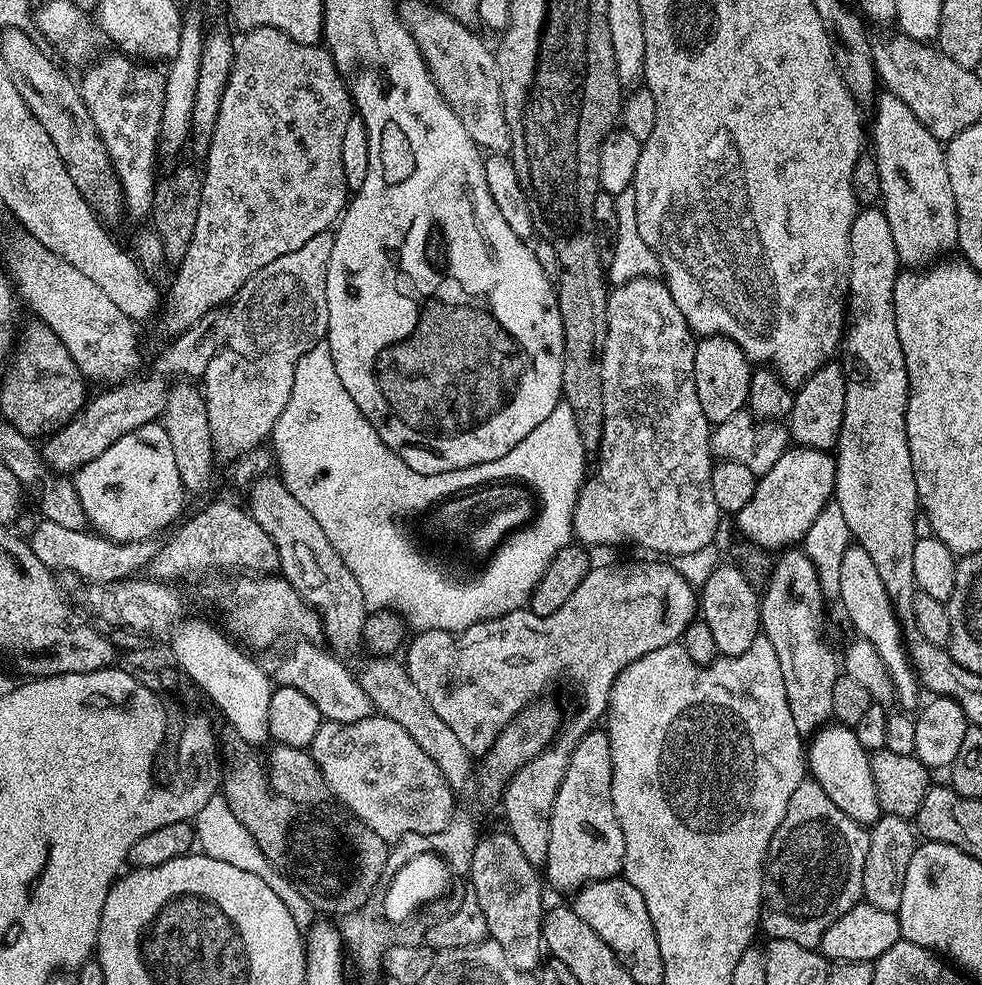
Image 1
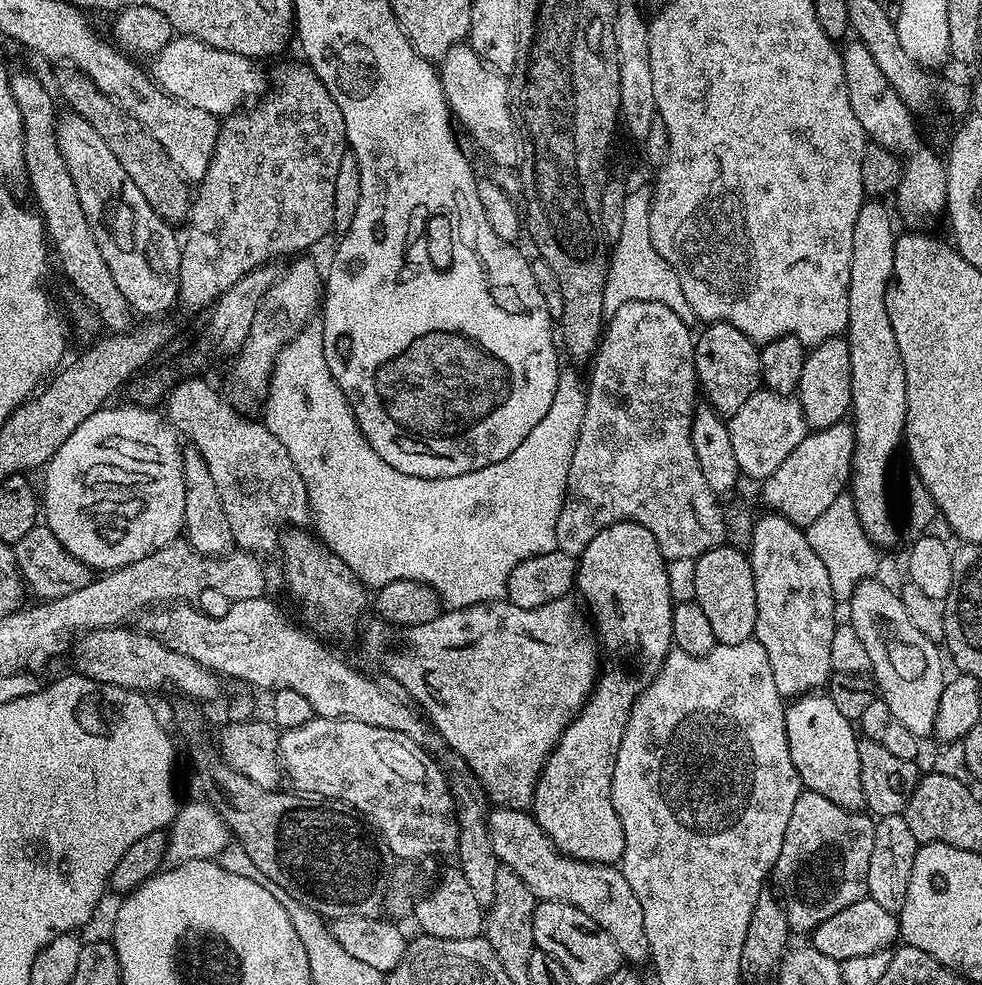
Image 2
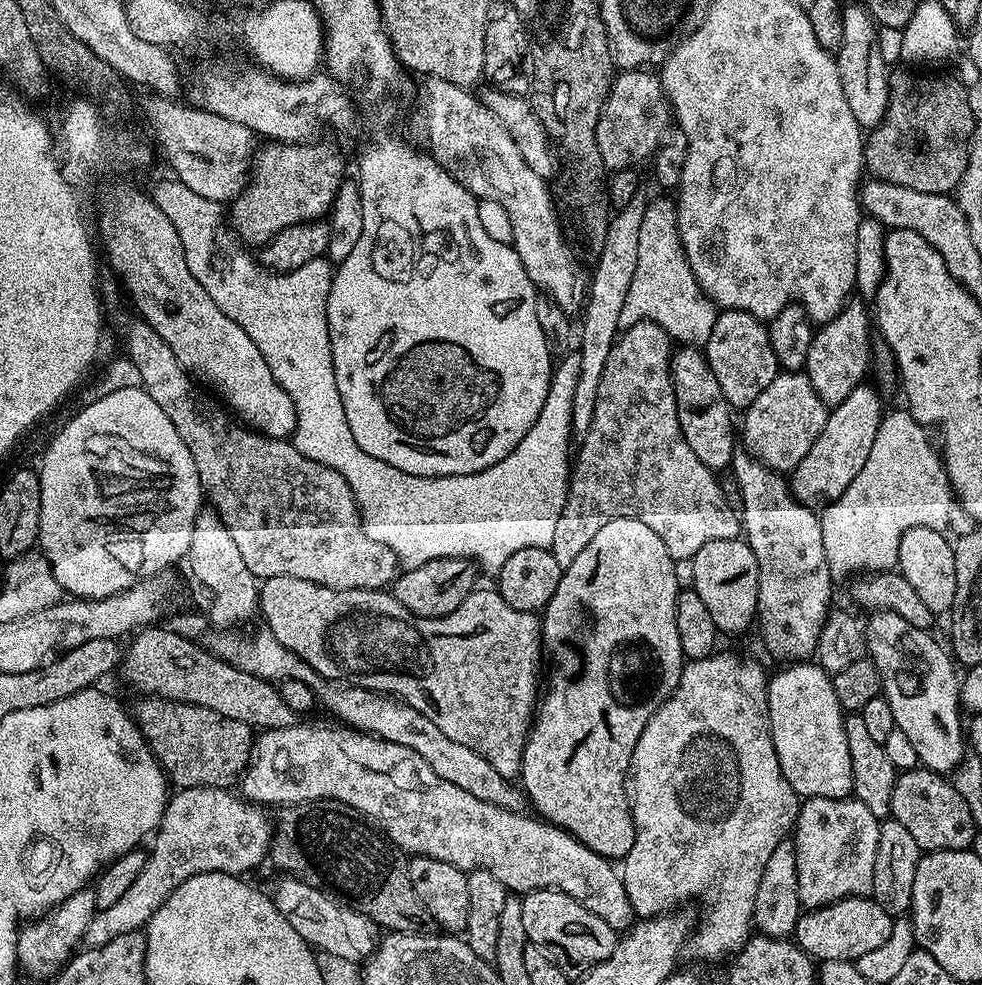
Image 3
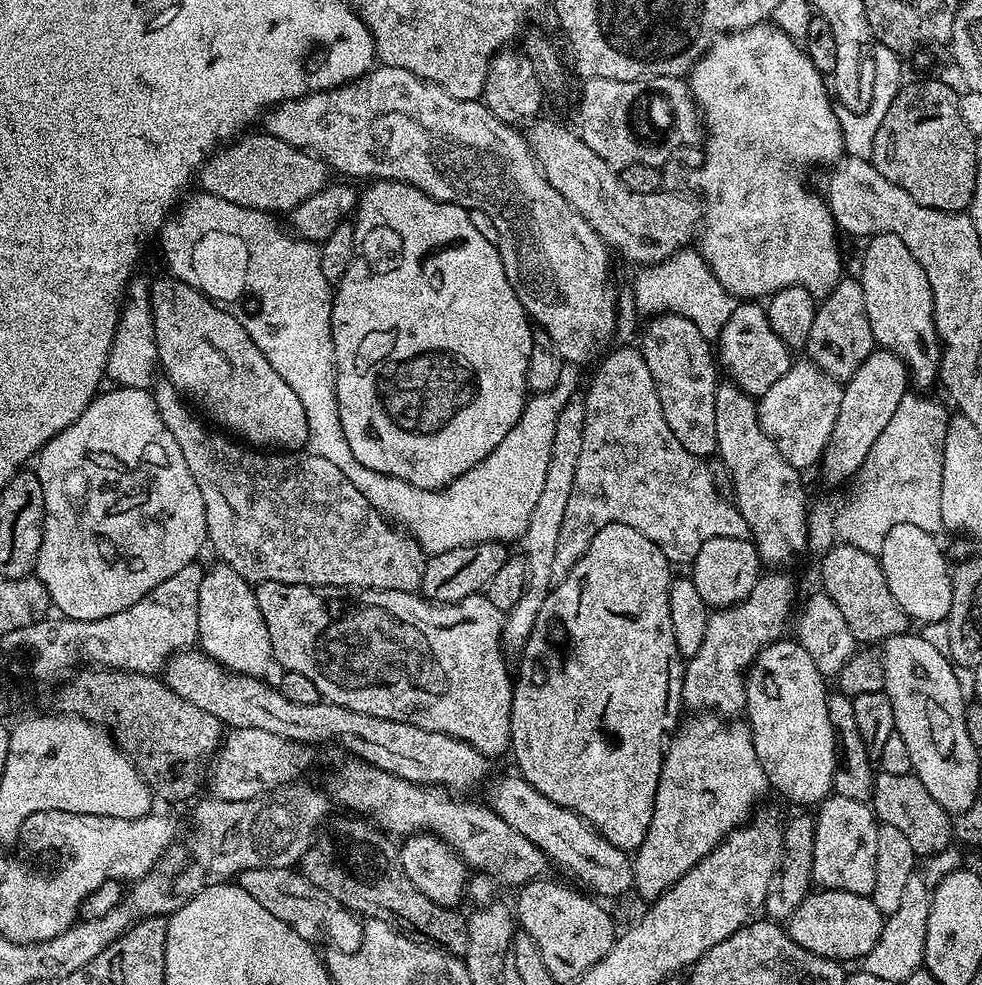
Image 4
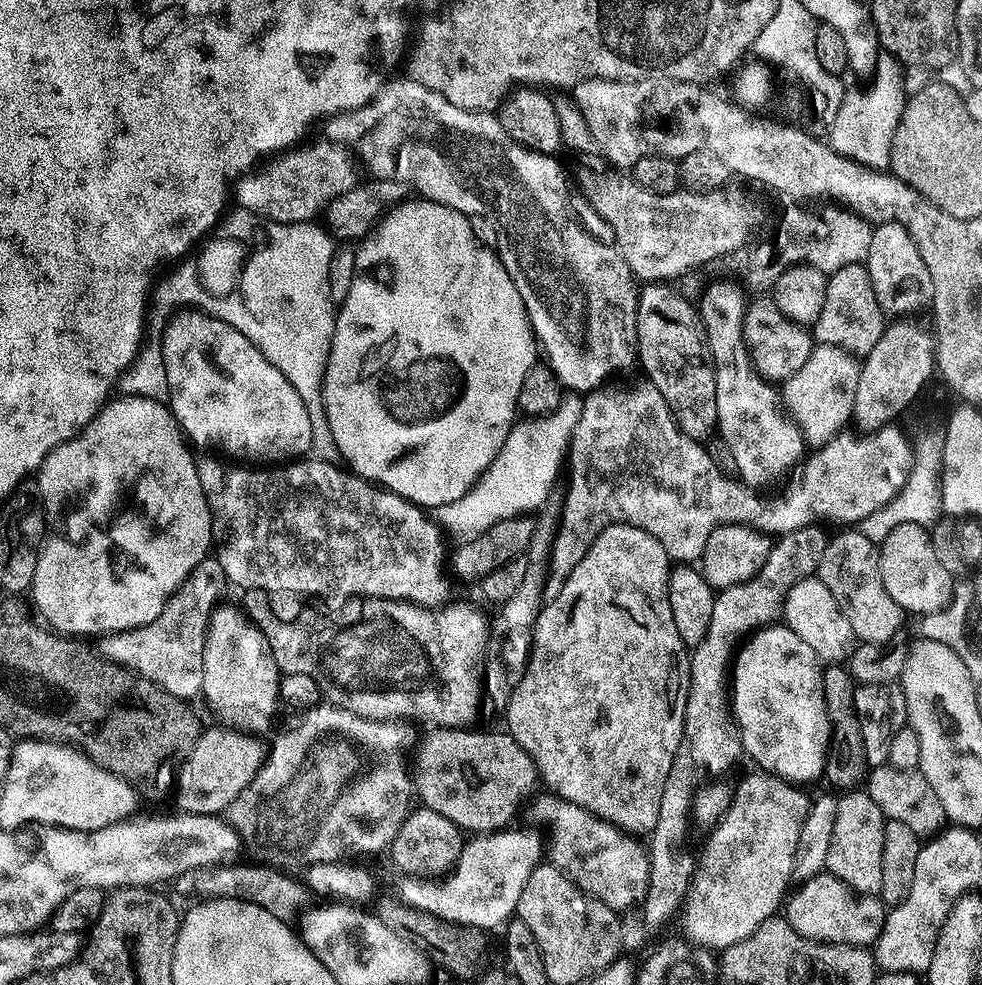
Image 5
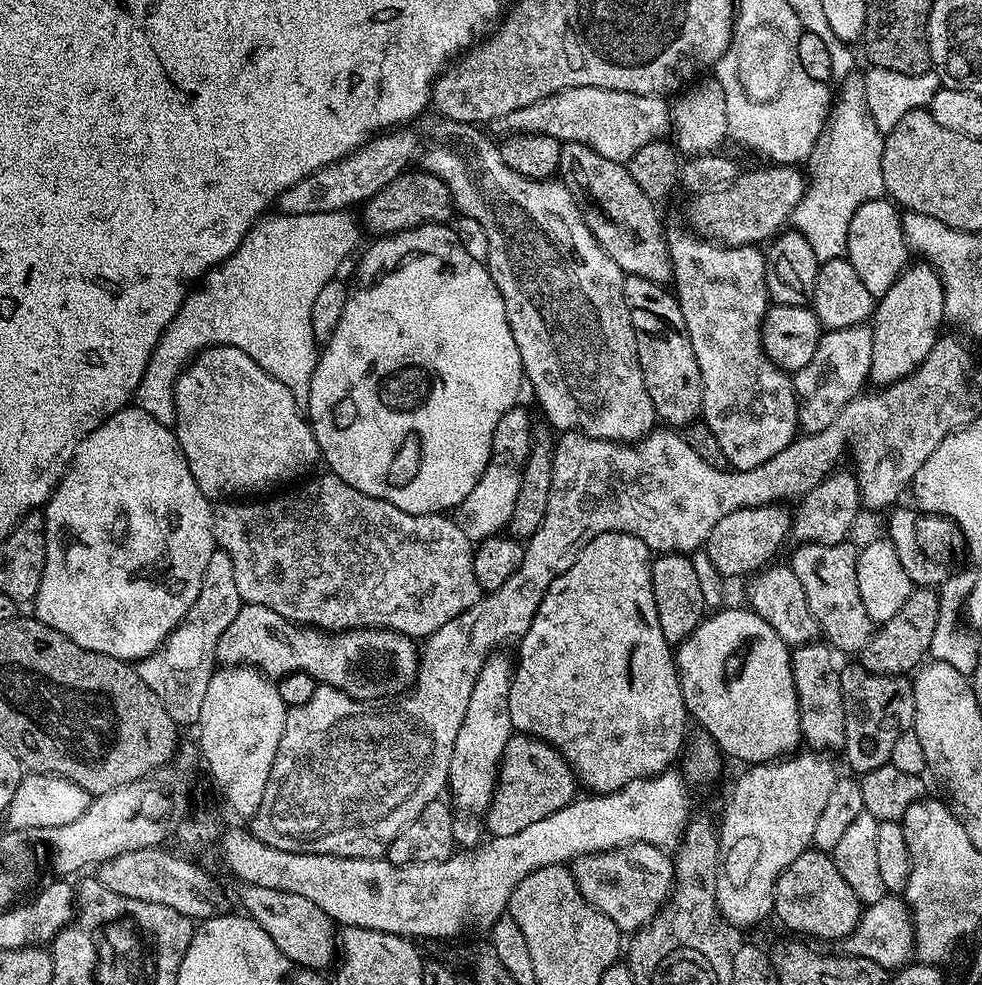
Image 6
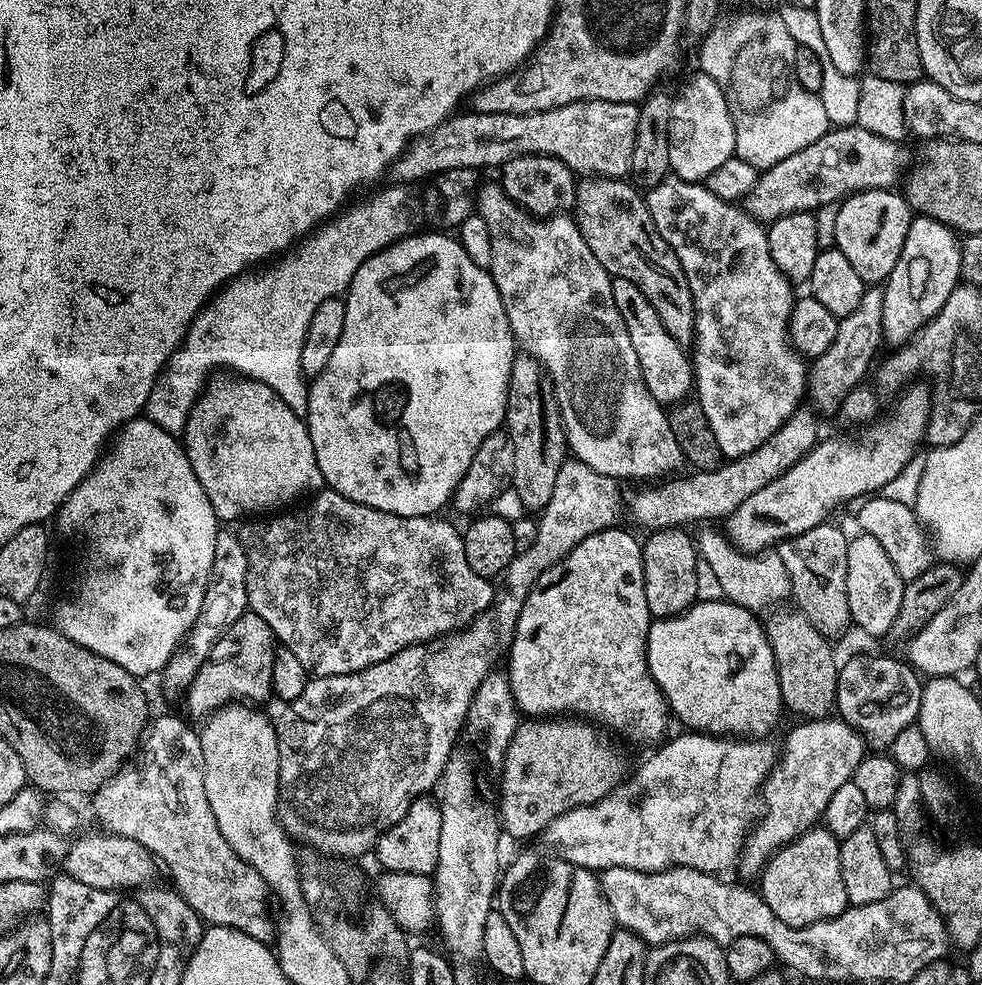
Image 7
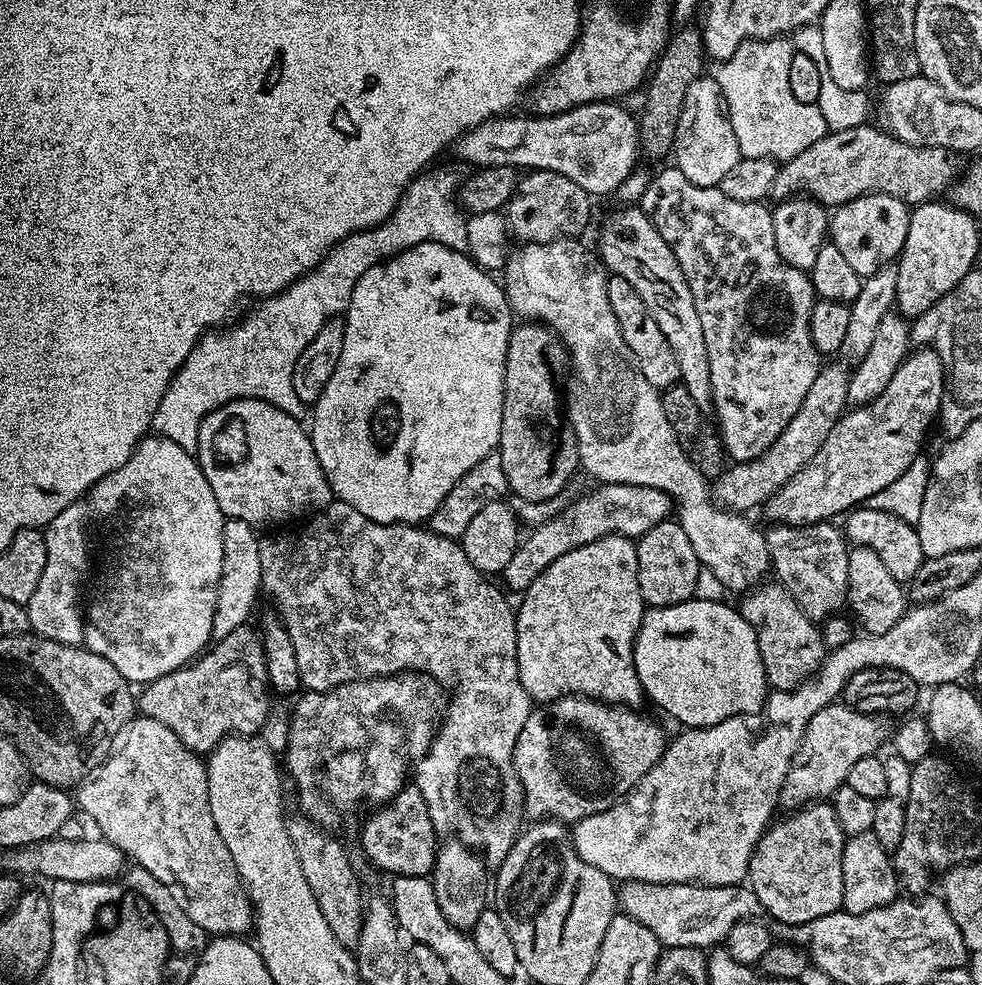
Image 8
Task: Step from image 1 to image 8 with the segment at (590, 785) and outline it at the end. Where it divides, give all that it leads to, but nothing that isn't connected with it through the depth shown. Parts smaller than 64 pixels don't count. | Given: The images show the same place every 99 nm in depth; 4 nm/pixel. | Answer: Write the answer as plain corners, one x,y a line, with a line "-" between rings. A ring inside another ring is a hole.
607,536
598,538
586,546
578,546
562,558
550,562
546,570
538,578
534,578
532,585
522,594
524,600
515,609
516,614
516,657
518,658
518,678
526,690
526,694
533,702
547,702
557,700
563,696
588,696
591,700
602,700
605,704
618,704
621,706
636,706
639,700
645,699
644,687
636,673
634,666
634,646
636,635
640,629
640,623
646,611
646,605
642,598
642,590
638,586
638,554
635,543
626,536

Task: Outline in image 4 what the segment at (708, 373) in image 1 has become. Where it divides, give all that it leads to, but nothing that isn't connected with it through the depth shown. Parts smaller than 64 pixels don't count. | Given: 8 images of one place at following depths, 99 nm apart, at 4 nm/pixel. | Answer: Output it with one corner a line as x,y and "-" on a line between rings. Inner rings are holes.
740,302
730,314
730,318
726,322
726,326
722,326
722,334
718,341
718,364
721,369
728,371
727,379
733,384
737,384
747,396
759,398
766,394
766,390
770,390
770,386
774,386
774,382
778,382
778,378
782,378
782,374
786,374
786,370
790,370
794,363
793,349
786,346
786,342
782,342
782,338
778,338
778,334
774,334
774,326
770,326
768,314
765,305
760,302

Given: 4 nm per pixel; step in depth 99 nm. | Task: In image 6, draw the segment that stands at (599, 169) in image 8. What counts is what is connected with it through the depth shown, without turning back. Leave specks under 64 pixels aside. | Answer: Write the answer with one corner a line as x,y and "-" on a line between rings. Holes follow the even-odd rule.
574,87
514,110
497,121
496,126
508,134
550,136
563,143
586,145
610,161
626,164
642,146
665,139
671,133
672,110
665,102
661,96
636,95
600,87
-
398,130
395,132
384,132
369,140
363,147
357,148
350,155
336,160
332,164
312,172
306,179
296,183
280,196
278,201
279,211
283,215
293,216
294,214
336,212
351,209
352,204
356,206
363,204
372,196
376,196
378,190
384,189
386,185
403,175
412,165
414,158
419,157
420,145
417,138
408,130

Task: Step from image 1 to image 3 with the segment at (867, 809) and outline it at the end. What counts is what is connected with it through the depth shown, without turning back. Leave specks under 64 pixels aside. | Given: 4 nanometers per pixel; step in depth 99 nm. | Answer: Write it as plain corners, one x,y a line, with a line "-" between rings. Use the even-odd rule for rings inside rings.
792,662
781,672
771,673
768,681
768,729
778,754
778,766
801,798
834,798
846,800
852,796
852,771
850,750
846,747
845,713
834,694
832,676
816,662

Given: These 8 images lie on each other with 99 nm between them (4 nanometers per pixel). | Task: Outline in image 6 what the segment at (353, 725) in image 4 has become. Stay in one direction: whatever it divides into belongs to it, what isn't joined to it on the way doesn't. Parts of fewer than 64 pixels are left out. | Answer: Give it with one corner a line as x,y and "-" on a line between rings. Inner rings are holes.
513,734
508,740
504,757
500,759
496,793
492,795
492,805
486,813
487,831
492,836
518,834
518,830
526,830
526,826
542,822
542,818
572,803
577,795
576,788
578,777
558,749
536,736

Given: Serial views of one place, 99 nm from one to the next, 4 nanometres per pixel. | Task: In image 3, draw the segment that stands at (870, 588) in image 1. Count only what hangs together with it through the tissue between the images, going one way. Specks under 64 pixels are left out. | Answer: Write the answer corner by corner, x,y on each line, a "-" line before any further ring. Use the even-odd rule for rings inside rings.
878,611
871,613
867,618
869,620
866,620
866,627
864,629
866,652
870,657
873,666
878,670
882,694
890,702
890,710
894,710
894,722
896,723
897,728
902,730
902,734
906,734
906,738
910,738
910,742
914,742
914,750
918,750
918,758
920,759
920,764
923,765
923,767
928,768
931,772
952,774
948,772
954,771
955,768
959,766
960,759
963,758
964,752
966,754
966,736
962,731
962,722
960,726
960,716
962,717
960,709
960,680
958,679
958,672
956,676
955,670
952,669
952,664
954,665
953,657
946,651
945,645
943,648
943,646
931,636
933,634
931,631
910,626
910,622
906,622
906,618
902,618
898,614

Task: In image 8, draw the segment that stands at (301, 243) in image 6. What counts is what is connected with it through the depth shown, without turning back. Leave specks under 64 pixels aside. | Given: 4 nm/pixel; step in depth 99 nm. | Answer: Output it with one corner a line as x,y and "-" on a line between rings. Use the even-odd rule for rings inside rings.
436,167
425,168
420,175
415,176
408,183
395,210
381,224
367,228
364,232
352,232
346,239
339,240
311,272
295,280
289,288
282,289
274,296
261,299
257,303
260,305
241,324
233,323
219,330
205,332
194,346
194,350
190,350
186,362
182,362
182,366
174,374
166,394
162,394
162,402
158,404
158,410
154,410
151,431
157,436
170,438
170,442
178,442
178,446
189,450
195,449
200,421
223,404
245,398
265,400
267,404
278,406
278,410
290,414
295,420
303,421
306,416
306,405
294,392
294,362
298,362
298,354
306,350
310,338
314,338
314,334
322,330
322,326
333,314
347,313
358,278
362,278
362,274
366,274
370,266
383,264
390,257
405,252
407,248
418,246
422,242
438,242
447,248
467,253
468,222
458,203
462,176
452,168

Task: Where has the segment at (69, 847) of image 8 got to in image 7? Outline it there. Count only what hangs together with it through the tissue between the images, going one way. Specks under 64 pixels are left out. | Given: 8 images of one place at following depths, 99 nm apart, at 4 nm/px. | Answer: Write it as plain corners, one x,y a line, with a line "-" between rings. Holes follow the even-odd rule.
115,834
104,836
88,836
80,840
68,852
68,858
63,859
62,868
69,876
78,882
86,882
86,886
101,888
107,892
121,890
140,890
151,885
152,864
154,857
137,840

